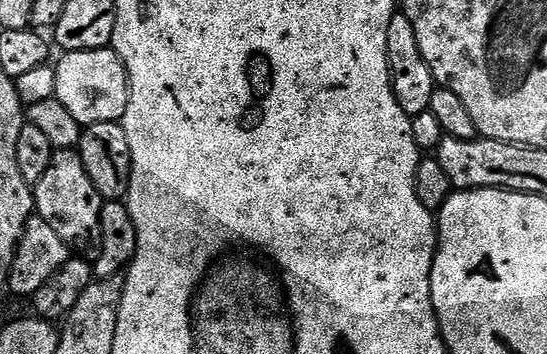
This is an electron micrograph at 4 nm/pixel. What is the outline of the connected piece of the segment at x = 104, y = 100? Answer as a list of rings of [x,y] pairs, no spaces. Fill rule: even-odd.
[[[111,47],[69,51],[58,56],[55,99],[69,109],[69,114],[84,128],[98,123],[118,123],[129,105],[131,86],[121,57]]]

